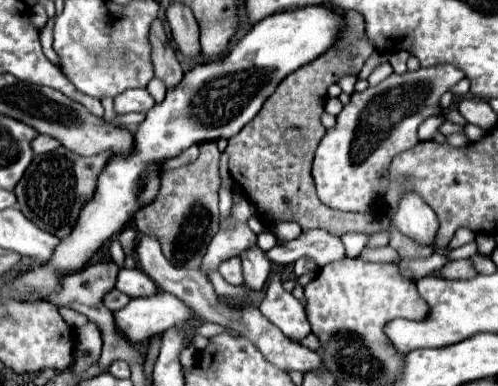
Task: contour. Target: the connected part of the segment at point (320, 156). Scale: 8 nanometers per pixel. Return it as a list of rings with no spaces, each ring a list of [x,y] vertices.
[[[442,63],[406,71],[404,75],[392,73],[382,83],[368,87],[362,93],[354,93],[350,103],[338,113],[336,125],[326,129],[314,155],[312,177],[320,201],[340,211],[384,213],[392,159],[420,141],[418,125],[424,119],[442,113],[440,97],[462,79],[464,73],[458,67]]]

